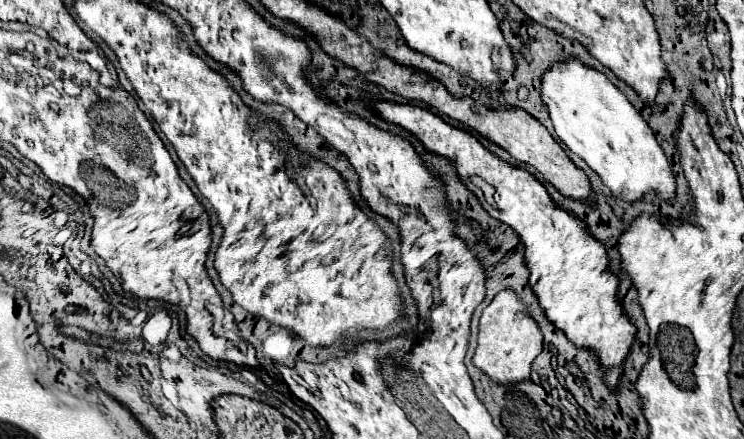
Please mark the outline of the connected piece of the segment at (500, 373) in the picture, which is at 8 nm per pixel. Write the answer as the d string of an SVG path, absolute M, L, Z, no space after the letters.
M500 291L480 317L478 347L474 351L472 363L480 371L484 371L494 383L510 385L526 381L530 377L532 361L540 355L540 351L542 351L542 333L538 323L526 313L524 303L518 303L514 291Z

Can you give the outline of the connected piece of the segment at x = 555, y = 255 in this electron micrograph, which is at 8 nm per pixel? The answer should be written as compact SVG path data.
M368 101L368 109L386 123L394 123L418 137L426 151L450 159L464 187L478 197L488 215L516 231L524 245L524 261L530 271L528 283L536 293L546 319L576 347L592 351L604 375L604 385L612 393L618 393L624 361L638 329L632 325L620 303L620 281L608 269L606 249L588 233L588 227L578 217L558 209L546 189L528 171L510 167L484 149L472 133L444 123L428 109L390 101Z

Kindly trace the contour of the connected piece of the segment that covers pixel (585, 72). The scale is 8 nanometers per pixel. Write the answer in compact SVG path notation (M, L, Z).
M578 59L556 63L544 73L542 99L560 141L598 173L612 195L630 203L646 195L656 195L662 201L676 197L672 167L652 129L606 75L586 67Z

